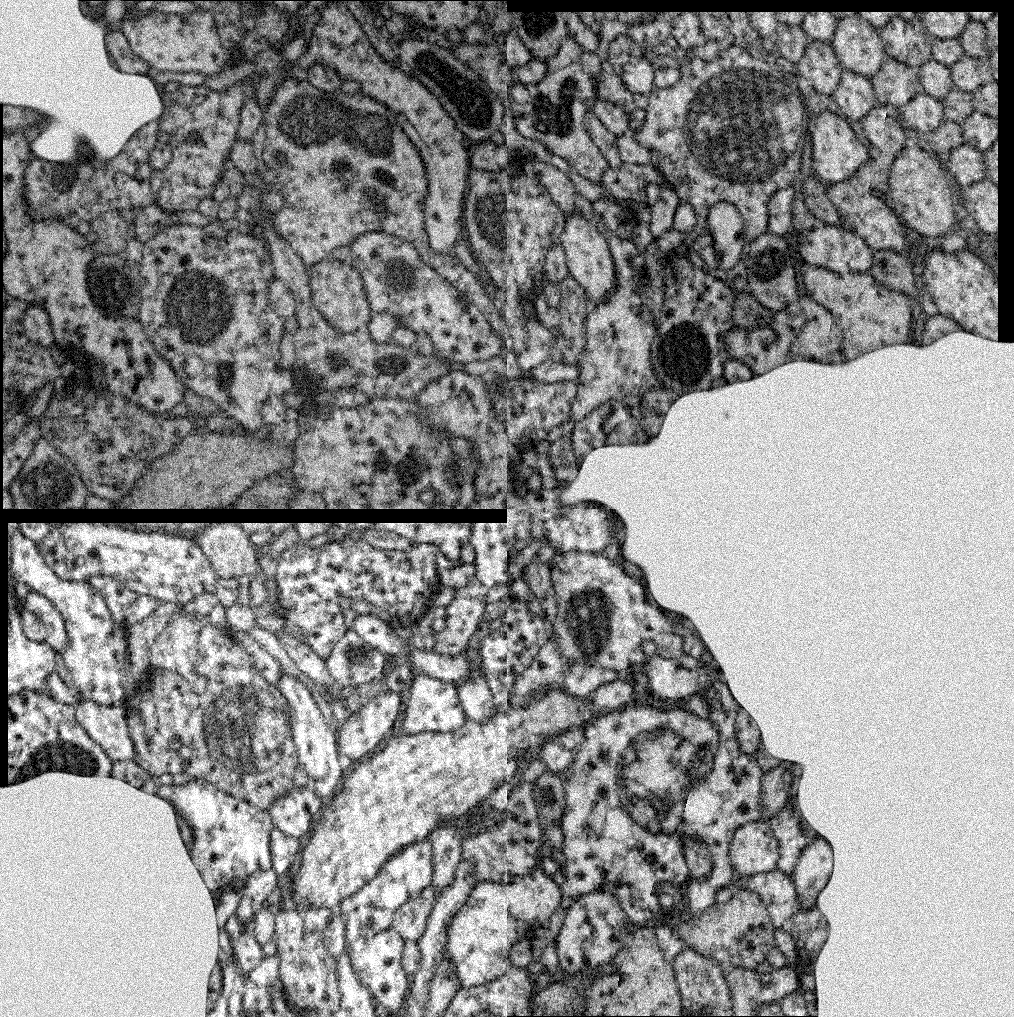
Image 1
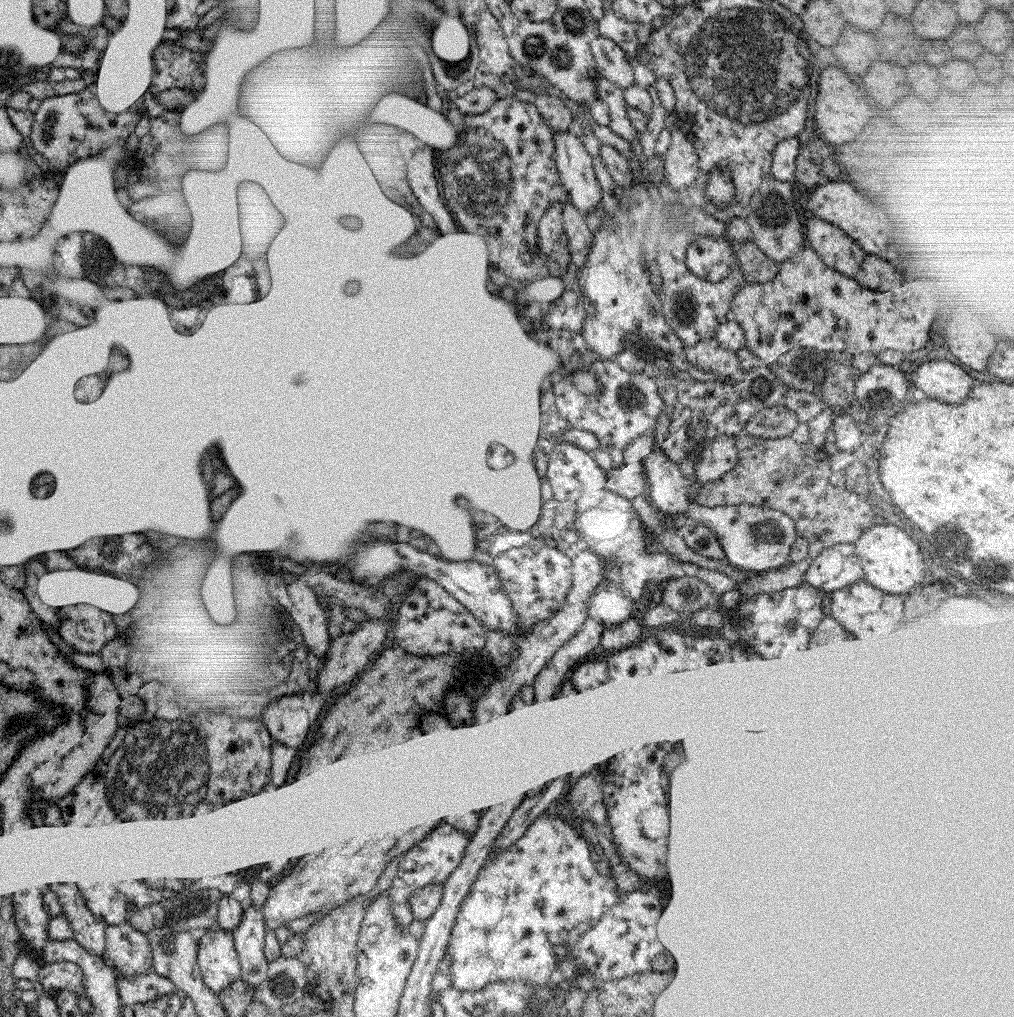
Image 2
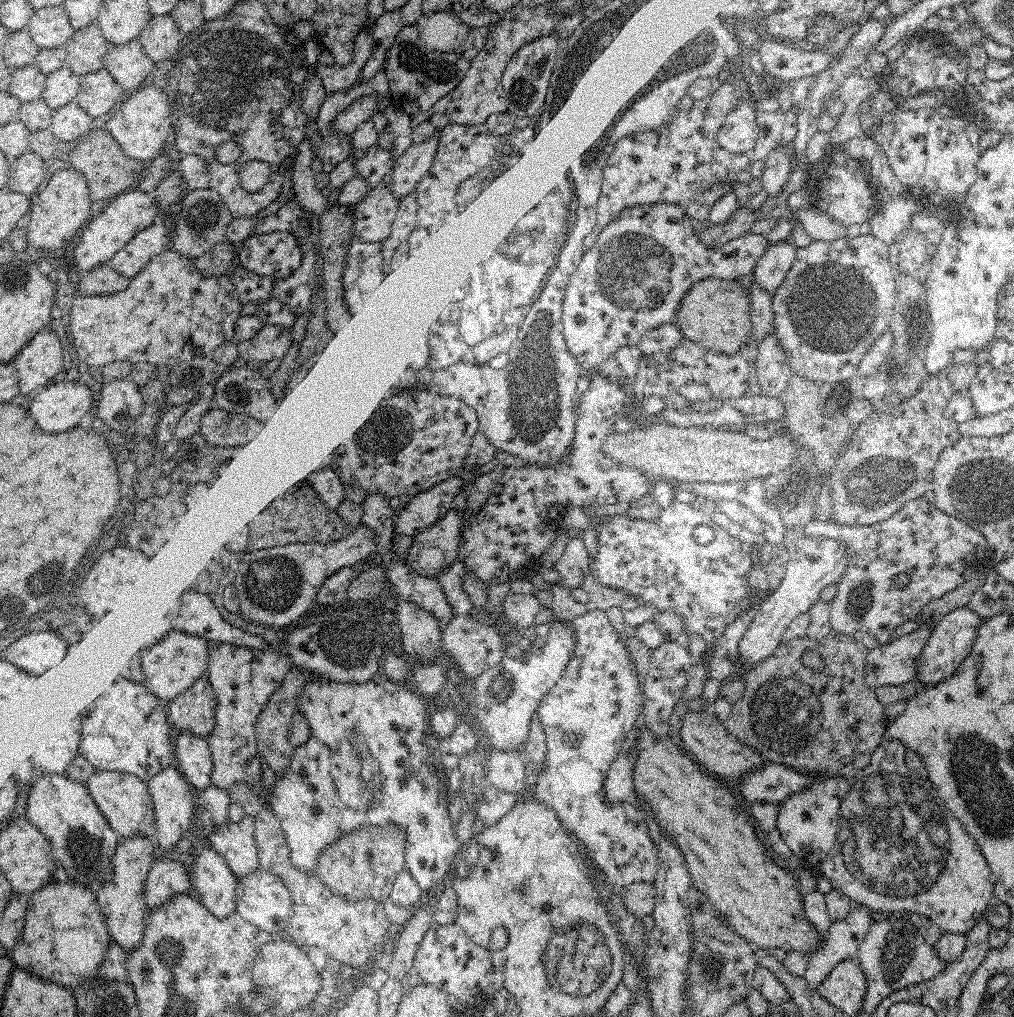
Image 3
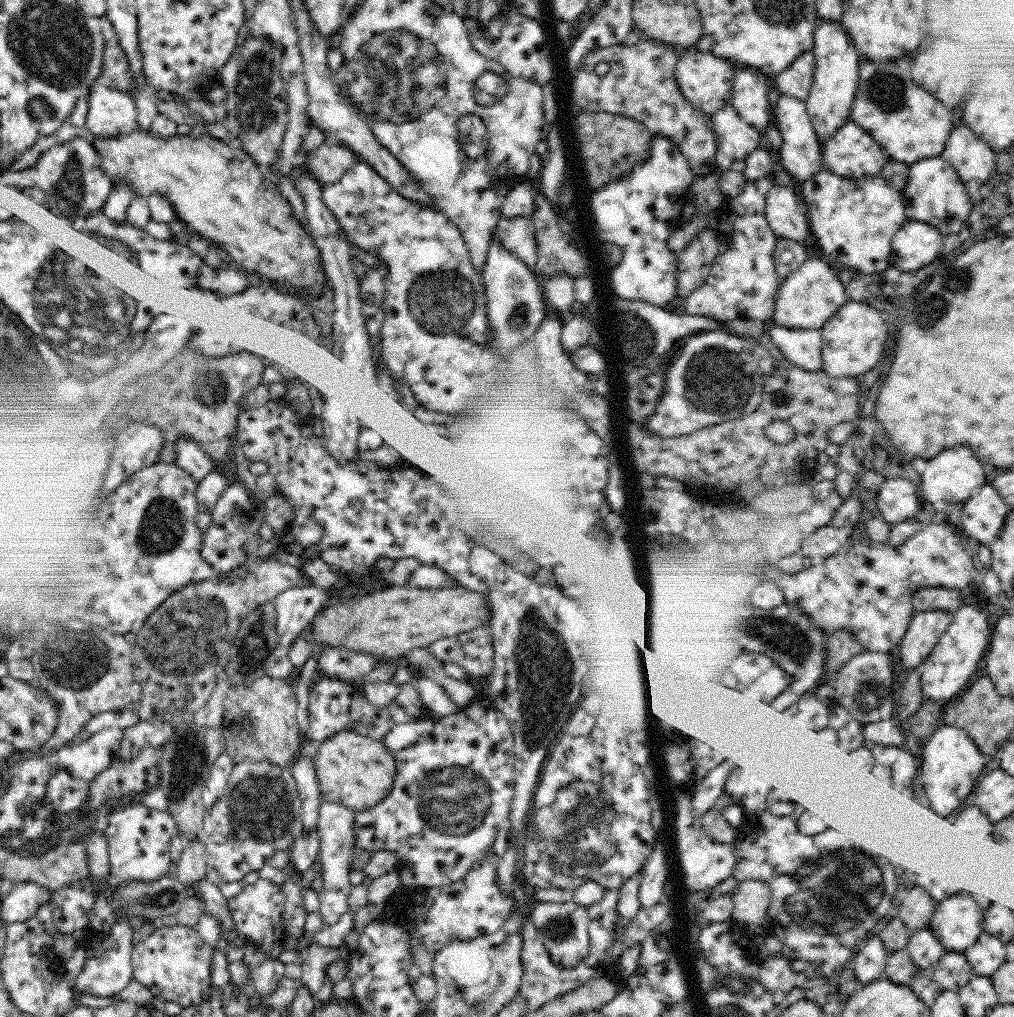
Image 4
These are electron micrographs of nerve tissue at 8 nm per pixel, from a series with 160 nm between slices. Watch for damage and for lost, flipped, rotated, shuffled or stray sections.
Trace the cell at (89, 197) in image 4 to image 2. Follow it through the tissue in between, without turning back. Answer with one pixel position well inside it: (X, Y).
(173, 953)

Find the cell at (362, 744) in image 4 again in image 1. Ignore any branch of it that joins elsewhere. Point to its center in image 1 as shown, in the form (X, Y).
(339, 294)

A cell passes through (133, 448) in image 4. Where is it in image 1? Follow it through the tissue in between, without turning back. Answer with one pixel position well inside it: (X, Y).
(96, 656)

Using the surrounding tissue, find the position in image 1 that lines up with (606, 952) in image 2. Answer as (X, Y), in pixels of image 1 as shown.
(567, 953)

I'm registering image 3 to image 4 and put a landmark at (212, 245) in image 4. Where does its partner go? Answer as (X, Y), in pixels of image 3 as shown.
(775, 841)

